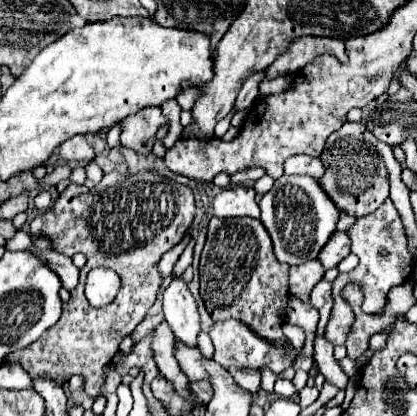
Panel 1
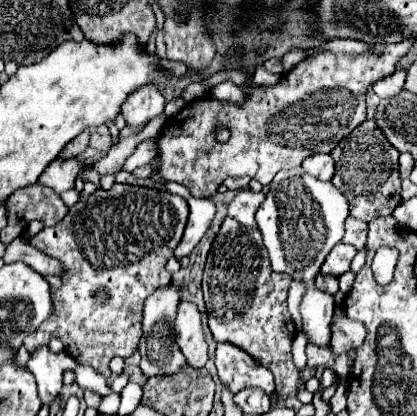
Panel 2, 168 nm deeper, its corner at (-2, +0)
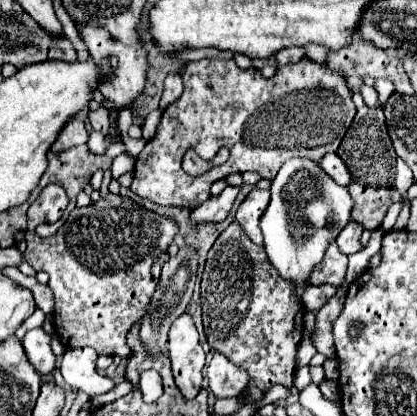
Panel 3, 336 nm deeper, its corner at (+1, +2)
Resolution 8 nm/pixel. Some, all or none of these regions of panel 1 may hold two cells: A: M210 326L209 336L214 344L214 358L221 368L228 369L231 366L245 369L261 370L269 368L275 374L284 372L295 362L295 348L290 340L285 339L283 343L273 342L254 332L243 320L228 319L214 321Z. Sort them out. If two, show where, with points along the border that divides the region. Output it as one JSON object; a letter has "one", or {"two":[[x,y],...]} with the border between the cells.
{"A":"one"}

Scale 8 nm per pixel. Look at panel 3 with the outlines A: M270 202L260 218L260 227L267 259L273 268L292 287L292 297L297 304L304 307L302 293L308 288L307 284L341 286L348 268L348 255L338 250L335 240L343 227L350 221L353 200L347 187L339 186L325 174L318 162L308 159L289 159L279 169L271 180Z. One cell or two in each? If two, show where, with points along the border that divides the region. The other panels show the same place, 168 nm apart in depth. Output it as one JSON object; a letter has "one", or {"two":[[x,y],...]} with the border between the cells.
{"A":{"two":[[334,241],[326,248],[323,257],[312,269],[309,275],[310,279]]}}

